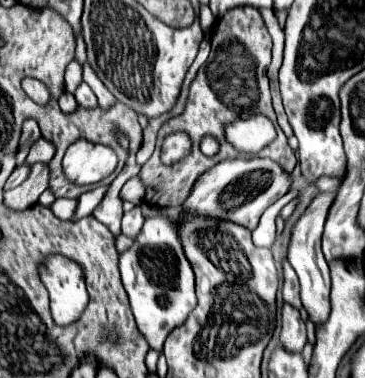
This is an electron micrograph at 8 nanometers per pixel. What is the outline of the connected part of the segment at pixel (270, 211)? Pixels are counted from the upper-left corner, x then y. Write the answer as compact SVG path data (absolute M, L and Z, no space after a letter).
M291 189L285 197L281 197L271 207L265 209L265 213L261 215L261 221L259 221L257 229L253 229L253 241L255 241L255 245L259 245L259 247L271 247L275 243L275 221L279 217L281 209L285 207L285 203L289 203L295 195L299 195L299 189Z

